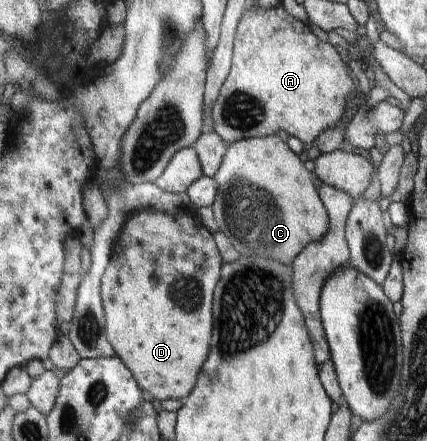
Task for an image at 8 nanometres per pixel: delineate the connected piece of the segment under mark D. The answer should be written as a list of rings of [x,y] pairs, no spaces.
[[[154,208],[139,210],[129,218],[124,226],[117,242],[114,246],[111,265],[104,274],[102,282],[102,297],[104,300],[104,309],[107,315],[107,336],[112,346],[115,347],[116,355],[132,370],[139,386],[148,391],[160,401],[188,397],[196,389],[199,382],[199,375],[202,373],[204,364],[208,361],[210,355],[210,338],[212,338],[212,312],[216,288],[222,280],[222,268],[224,268],[224,258],[220,253],[218,244],[214,239],[214,234],[202,224],[200,216],[192,210],[182,210],[178,216],[158,212]]]

